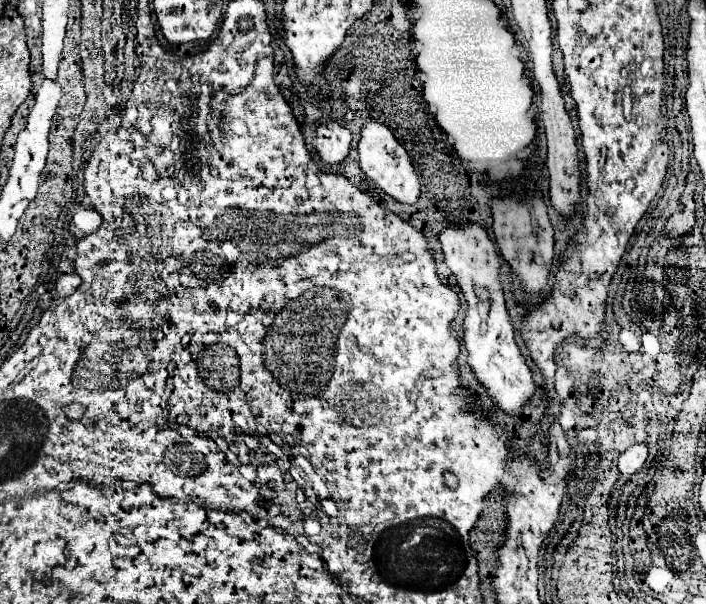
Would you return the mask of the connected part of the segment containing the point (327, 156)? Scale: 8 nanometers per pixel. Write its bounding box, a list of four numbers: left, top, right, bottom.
[315,122,351,166]

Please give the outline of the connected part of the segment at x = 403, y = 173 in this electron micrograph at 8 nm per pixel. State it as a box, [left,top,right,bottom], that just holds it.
[357,122,421,204]

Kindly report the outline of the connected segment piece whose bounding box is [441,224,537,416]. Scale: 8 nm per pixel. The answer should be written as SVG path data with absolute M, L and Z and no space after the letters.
M447 226L441 232L441 244L445 262L451 274L457 278L459 292L465 298L465 320L463 320L463 348L467 350L467 364L471 366L479 386L487 392L495 408L507 416L515 416L535 396L537 386L533 382L531 368L515 340L515 330L505 302L505 292L499 280L499 256L487 232L477 226L455 228Z

